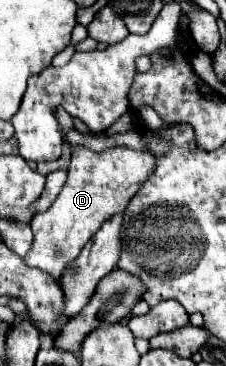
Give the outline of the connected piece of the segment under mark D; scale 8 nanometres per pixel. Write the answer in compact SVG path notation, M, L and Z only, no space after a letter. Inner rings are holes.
M77 144L71 152L71 162L67 168L67 182L59 192L53 206L45 212L35 214L31 220L33 246L25 256L27 266L41 268L51 276L59 278L67 262L75 260L89 238L101 228L105 220L113 214L123 212L129 200L139 192L143 182L155 172L155 156L143 150L129 146L115 146L103 152L93 152L91 148ZM55 252L63 252L63 258L57 258Z

